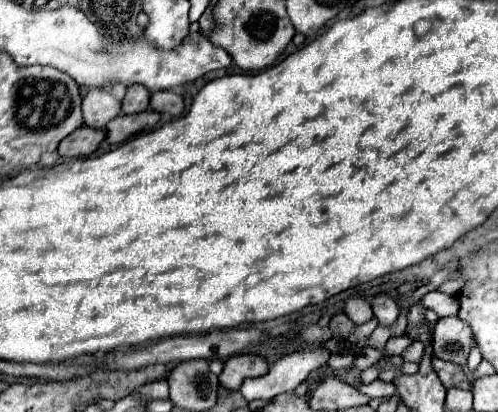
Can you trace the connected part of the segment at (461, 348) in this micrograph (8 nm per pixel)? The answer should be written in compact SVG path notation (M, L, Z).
M441 317L433 329L435 357L465 365L469 351L475 347L471 327L457 317Z

